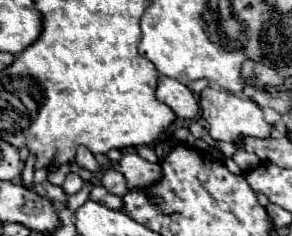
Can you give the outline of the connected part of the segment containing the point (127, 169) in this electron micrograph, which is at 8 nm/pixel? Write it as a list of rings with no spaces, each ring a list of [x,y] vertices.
[[[126,152],[122,160],[118,162],[108,160],[108,164],[126,178],[126,186],[130,190],[144,188],[146,184],[152,184],[160,176],[160,164],[150,164],[144,158],[140,158],[136,152]]]

